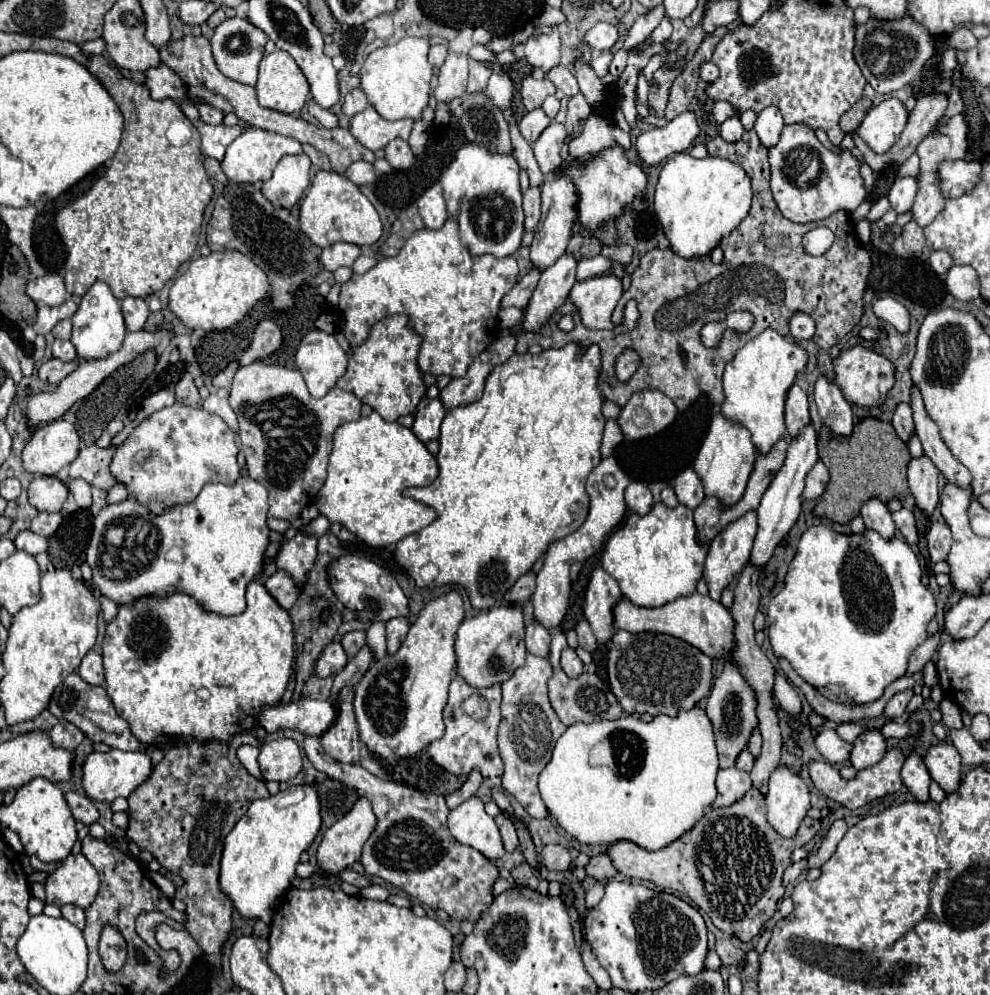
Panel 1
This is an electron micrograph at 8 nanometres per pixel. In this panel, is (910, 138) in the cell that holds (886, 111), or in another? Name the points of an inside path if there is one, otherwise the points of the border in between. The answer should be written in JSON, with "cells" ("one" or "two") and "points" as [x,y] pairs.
{"cells":"two","points":[[857,131],[858,135],[872,148],[872,151],[879,154],[885,153],[899,141],[901,134],[906,128],[909,112]]}

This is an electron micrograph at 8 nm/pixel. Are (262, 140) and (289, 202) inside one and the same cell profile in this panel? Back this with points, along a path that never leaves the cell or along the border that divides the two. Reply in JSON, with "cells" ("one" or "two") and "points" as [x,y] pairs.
{"cells":"two","points":[[260,185],[260,183],[270,179],[272,171],[284,155],[299,155],[303,152]]}

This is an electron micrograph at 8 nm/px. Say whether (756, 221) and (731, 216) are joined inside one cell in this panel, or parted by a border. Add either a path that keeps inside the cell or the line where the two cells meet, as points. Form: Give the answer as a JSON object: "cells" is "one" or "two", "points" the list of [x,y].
{"cells":"two","points":[[709,156],[723,157],[742,165],[750,176],[753,189],[753,199],[748,216],[727,237],[721,240],[720,245]]}

